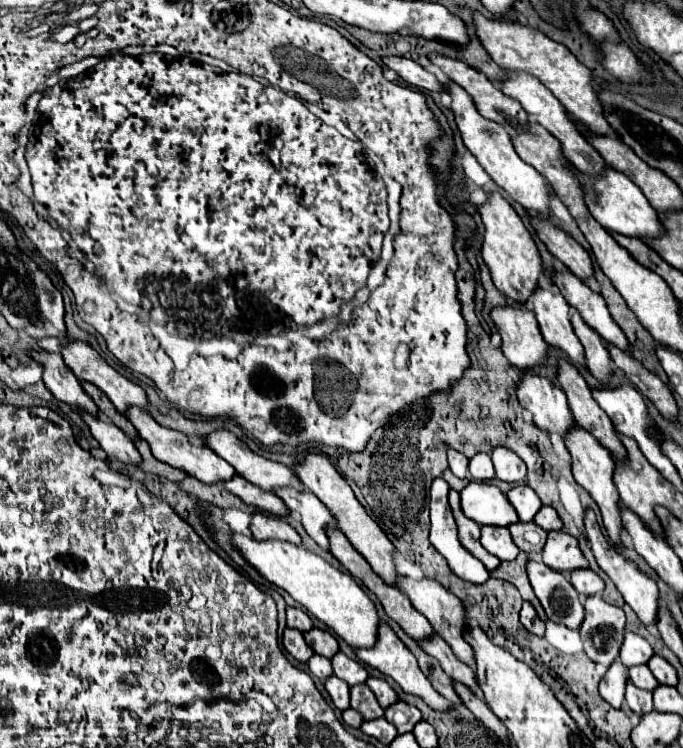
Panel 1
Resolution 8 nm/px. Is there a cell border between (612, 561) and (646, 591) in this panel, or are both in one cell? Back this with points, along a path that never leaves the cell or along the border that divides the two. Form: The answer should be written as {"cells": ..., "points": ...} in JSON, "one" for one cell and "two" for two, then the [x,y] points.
{"cells":"one","points":[[630,573]]}

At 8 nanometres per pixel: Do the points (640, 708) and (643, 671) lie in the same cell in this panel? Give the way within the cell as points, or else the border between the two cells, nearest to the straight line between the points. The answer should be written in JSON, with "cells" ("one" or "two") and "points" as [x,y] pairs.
{"cells":"two","points":[[628,679],[631,679],[631,682],[635,686],[637,686],[637,688],[652,691]]}

